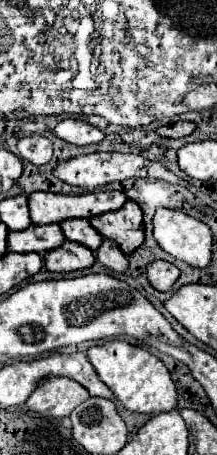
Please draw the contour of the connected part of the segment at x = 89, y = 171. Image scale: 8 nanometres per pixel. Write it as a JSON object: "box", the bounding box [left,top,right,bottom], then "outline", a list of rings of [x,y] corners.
{"box":[53,152,183,190],"outline":[[[93,152],[93,154],[85,154],[85,156],[75,156],[75,158],[59,162],[53,168],[53,174],[59,180],[63,180],[65,184],[81,186],[85,190],[99,188],[99,186],[105,186],[109,182],[121,182],[121,180],[133,178],[133,176],[151,176],[151,178],[165,180],[165,182],[171,182],[171,184],[183,184],[183,178],[169,172],[161,162],[151,162],[151,160],[141,158],[137,154],[121,154],[121,152]]]}

